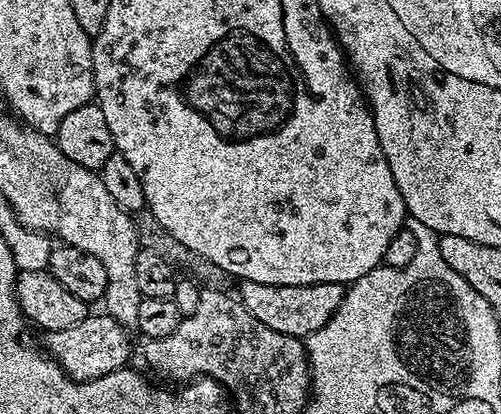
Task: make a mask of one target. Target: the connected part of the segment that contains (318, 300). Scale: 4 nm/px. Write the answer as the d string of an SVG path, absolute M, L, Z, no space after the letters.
M249 279L243 280L239 284L240 292L238 298L242 306L249 311L266 329L275 329L277 333L286 333L295 339L304 339L313 335L342 305L344 292L346 290L343 283L315 283L314 285L266 285L265 283L255 283Z

